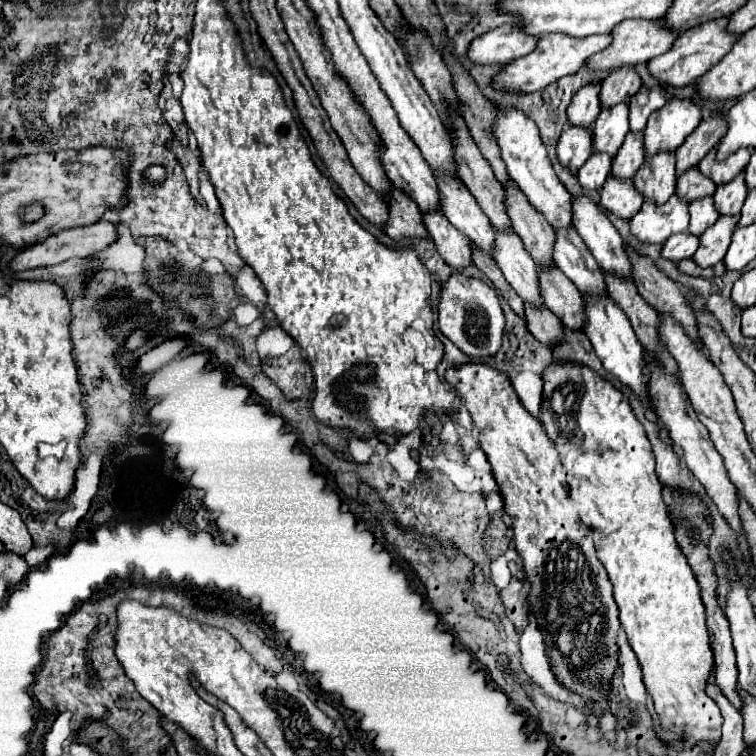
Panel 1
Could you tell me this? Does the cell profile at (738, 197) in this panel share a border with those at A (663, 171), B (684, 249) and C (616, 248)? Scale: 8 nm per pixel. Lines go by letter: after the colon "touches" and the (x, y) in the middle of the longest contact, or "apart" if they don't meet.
A: apart
B: apart
C: apart

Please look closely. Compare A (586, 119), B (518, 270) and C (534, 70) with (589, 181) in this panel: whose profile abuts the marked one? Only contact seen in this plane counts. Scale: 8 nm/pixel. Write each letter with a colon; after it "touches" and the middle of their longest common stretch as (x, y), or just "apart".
A: apart
B: apart
C: apart

